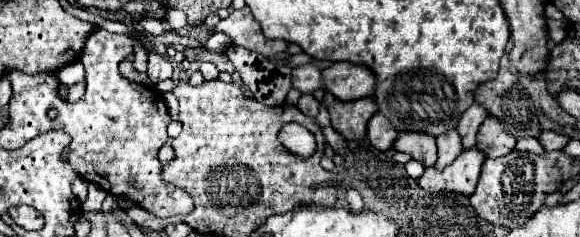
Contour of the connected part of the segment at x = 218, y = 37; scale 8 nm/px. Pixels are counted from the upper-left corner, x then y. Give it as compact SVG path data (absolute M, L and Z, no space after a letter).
M224 33L213 34L206 42L205 48L208 51L225 51L231 45L230 39Z

